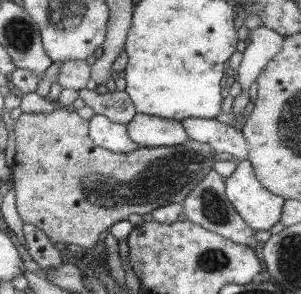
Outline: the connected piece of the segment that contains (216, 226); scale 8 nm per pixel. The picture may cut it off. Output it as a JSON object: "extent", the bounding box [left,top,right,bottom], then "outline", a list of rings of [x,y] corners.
{"extent":[183,170,256,246],"outline":[[[212,170],[198,184],[193,193],[190,193],[190,196],[183,202],[183,211],[188,220],[201,225],[211,232],[222,234],[222,236],[230,238],[236,243],[251,246],[255,242],[254,235],[256,235],[256,230],[246,224],[244,217],[240,216],[238,210],[234,208],[234,204],[229,201],[226,179],[222,177],[222,174],[216,173],[215,170]]]}

